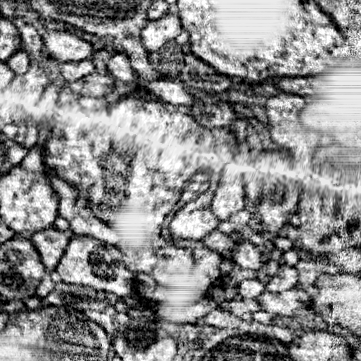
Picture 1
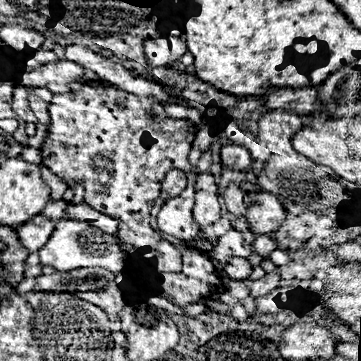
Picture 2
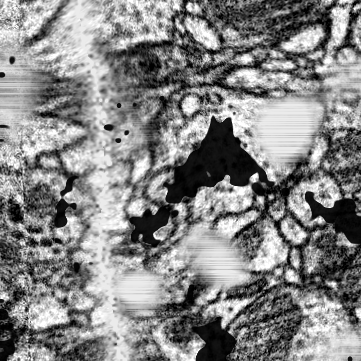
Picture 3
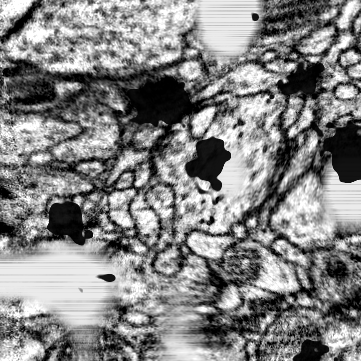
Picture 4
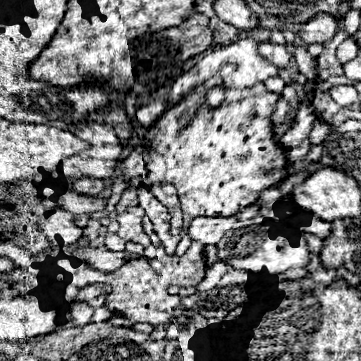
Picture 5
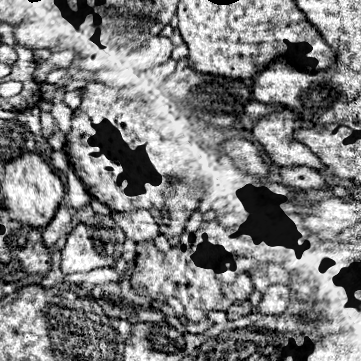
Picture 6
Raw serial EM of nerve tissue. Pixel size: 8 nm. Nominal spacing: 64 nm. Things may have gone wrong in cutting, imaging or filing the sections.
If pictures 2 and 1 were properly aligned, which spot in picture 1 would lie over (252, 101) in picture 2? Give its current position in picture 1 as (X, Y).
(255, 83)

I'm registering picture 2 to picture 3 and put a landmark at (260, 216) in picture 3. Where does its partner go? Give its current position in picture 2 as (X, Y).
(77, 215)

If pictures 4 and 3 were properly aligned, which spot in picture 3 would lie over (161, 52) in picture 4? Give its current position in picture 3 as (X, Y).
(156, 25)

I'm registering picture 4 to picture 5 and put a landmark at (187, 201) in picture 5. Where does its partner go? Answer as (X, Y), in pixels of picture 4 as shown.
(180, 211)

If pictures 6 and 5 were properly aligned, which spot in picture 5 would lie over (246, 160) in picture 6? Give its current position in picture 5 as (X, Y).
(127, 176)

